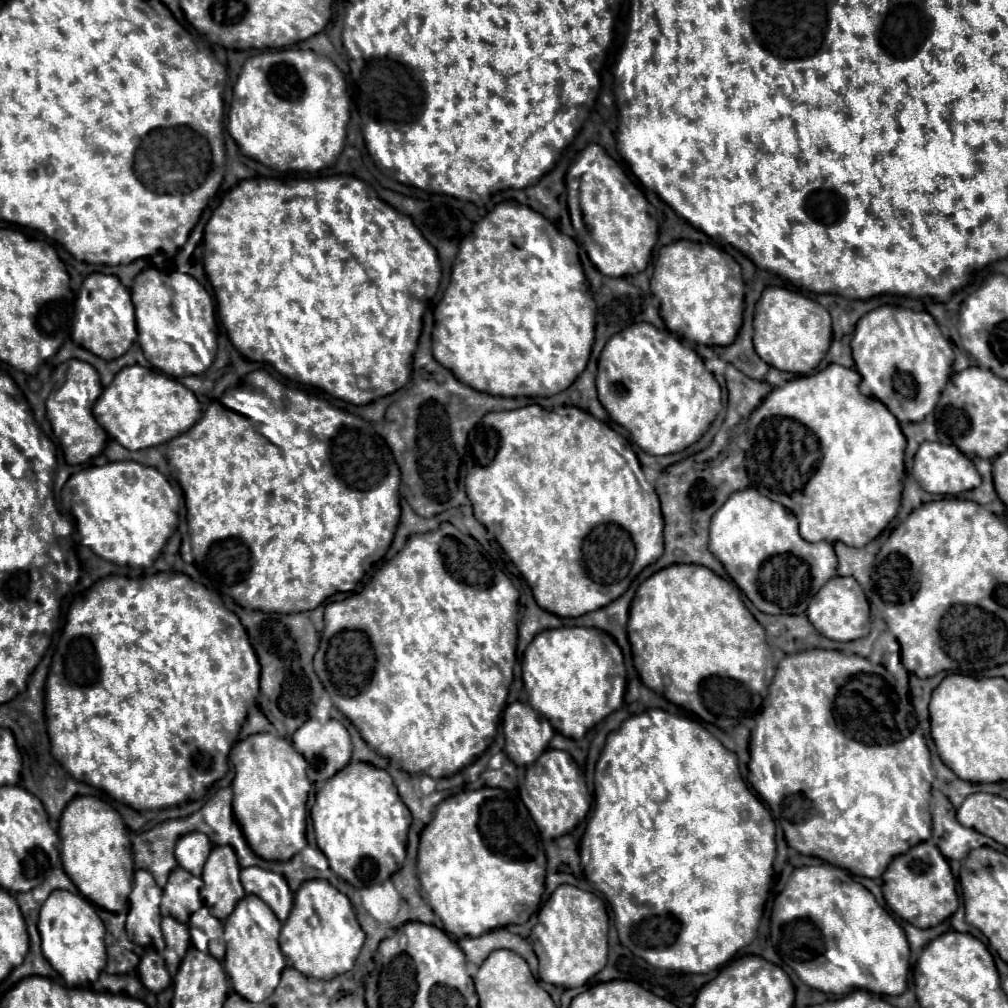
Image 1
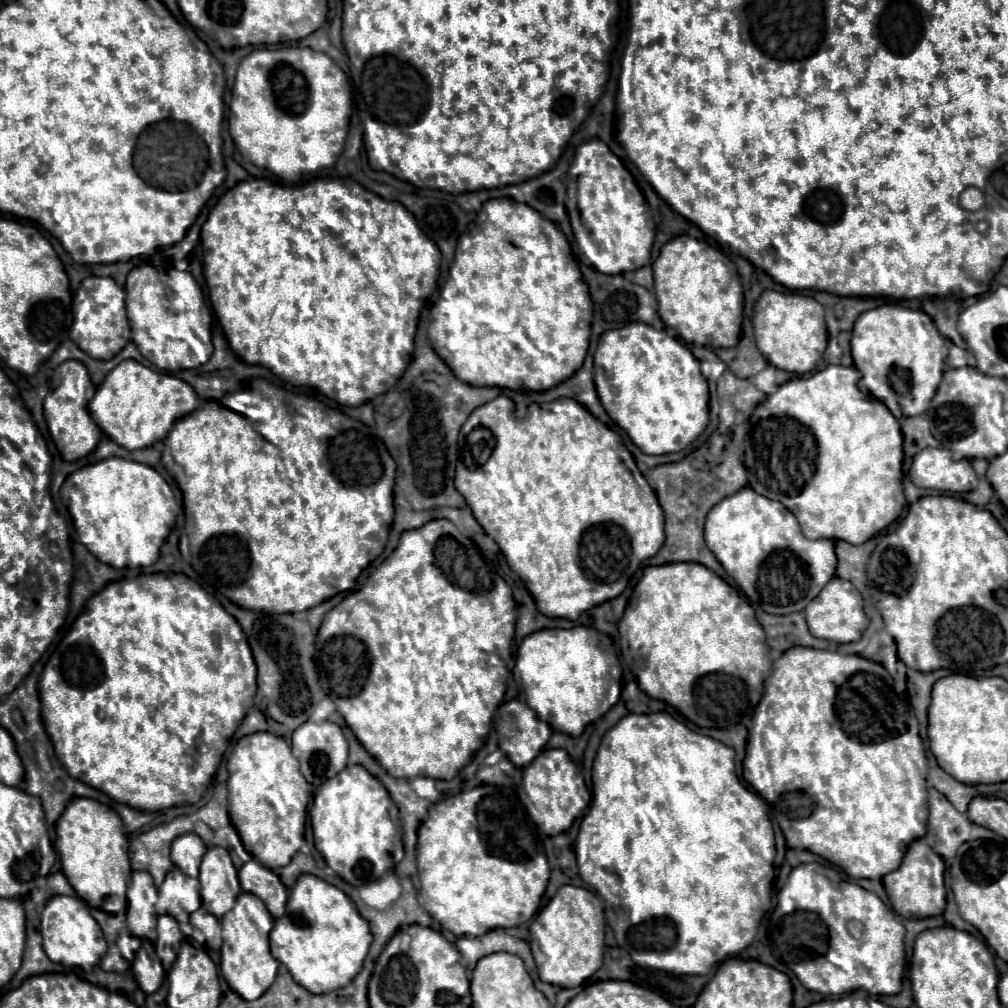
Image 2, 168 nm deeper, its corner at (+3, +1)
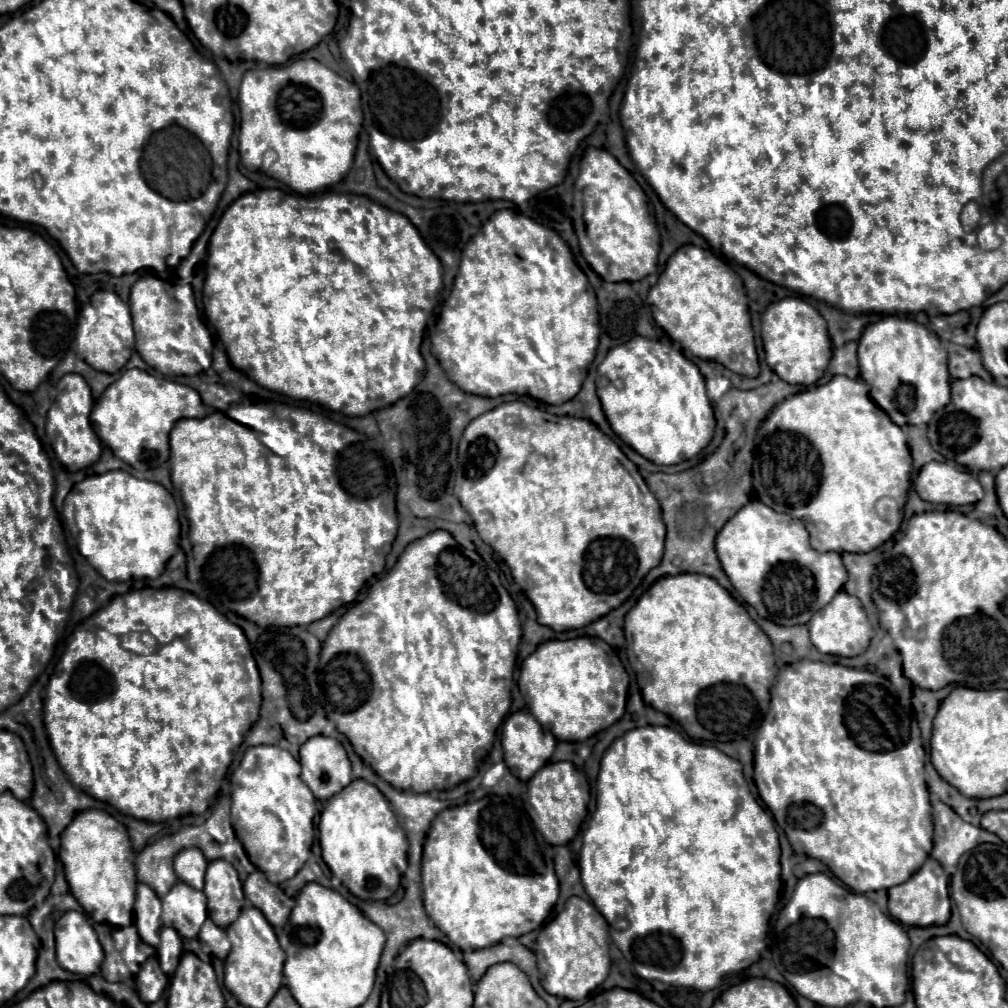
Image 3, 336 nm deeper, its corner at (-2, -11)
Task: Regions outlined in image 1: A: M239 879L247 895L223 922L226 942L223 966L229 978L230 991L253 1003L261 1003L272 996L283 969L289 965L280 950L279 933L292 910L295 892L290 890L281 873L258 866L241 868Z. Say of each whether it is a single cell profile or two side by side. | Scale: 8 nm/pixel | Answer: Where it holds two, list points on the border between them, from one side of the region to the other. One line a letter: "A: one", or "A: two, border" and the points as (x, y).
A: two, border (247, 894), (251, 893), (261, 898), (282, 924)

